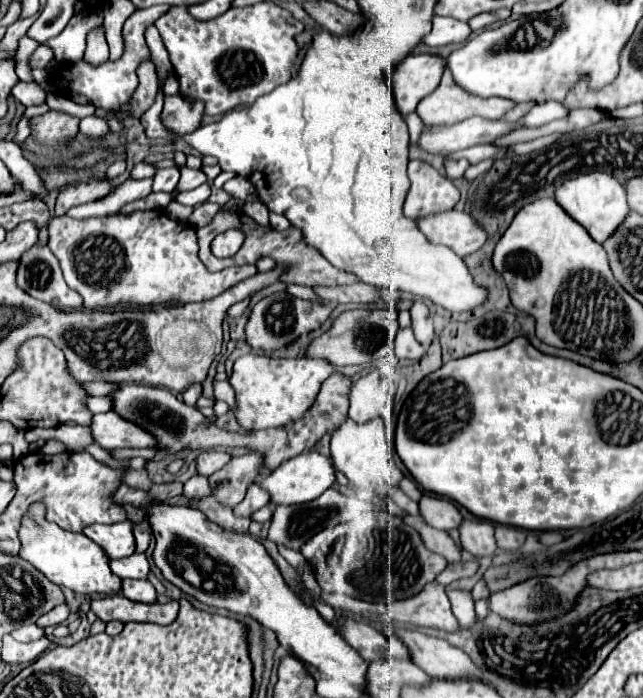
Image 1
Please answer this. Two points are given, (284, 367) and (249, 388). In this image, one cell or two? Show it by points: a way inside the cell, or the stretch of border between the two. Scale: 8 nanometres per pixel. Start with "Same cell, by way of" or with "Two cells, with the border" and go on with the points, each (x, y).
Same cell, by way of (273, 389)

